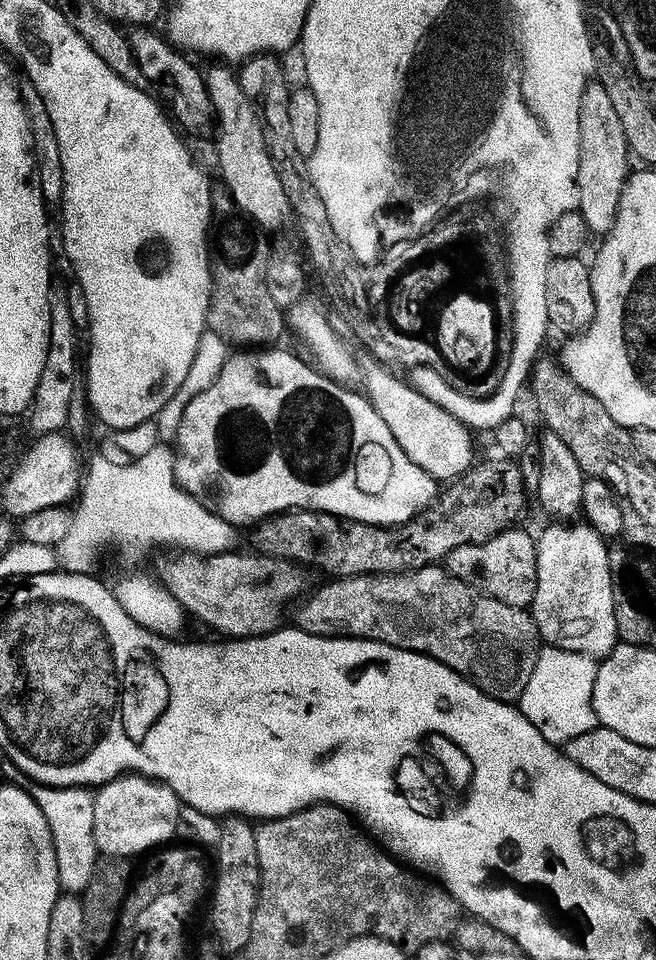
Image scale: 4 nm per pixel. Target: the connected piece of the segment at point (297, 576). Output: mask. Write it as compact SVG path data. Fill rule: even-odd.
M187 550L173 551L171 553L173 556L157 562L156 568L160 571L158 580L181 603L189 617L197 616L202 623L209 624L216 632L221 632L219 634L221 637L264 636L267 632L274 632L281 627L280 615L283 614L284 607L305 595L304 587L308 584L309 573L296 561L284 560L281 556L236 551L229 550L208 555Z

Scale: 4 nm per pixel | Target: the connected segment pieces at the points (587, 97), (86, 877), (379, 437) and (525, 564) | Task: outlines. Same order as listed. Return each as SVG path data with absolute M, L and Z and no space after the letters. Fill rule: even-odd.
M592 80L589 85L587 83L581 91L579 126L578 211L587 229L589 227L597 236L604 236L616 221L621 192L630 174L630 153L622 122L619 121L619 115L611 103L610 94L606 93L606 88L598 80Z
M33 783L30 791L38 810L42 810L42 818L46 818L50 826L61 889L68 894L83 893L98 863L94 842L93 793L87 787L51 788L48 784L38 783Z
M268 346L263 350L236 350L225 359L222 370L218 370L218 378L206 390L202 390L188 401L182 414L182 422L176 431L174 441L176 480L195 500L212 509L216 515L230 525L255 525L280 512L290 512L298 508L312 508L315 512L329 512L335 516L345 516L351 520L361 520L367 524L404 524L417 516L423 508L428 508L438 495L438 482L427 476L422 469L414 466L406 454L402 454L402 446L394 442L394 434L390 434L386 422L382 422L382 414L374 410L367 395L359 391L351 392L341 381L325 376L311 363L299 360L292 352L283 352L280 346Z
M520 526L505 528L486 542L467 544L450 550L446 567L452 576L457 576L473 588L479 588L489 596L506 602L506 606L527 609L532 603L538 582L536 540L530 533L523 532Z

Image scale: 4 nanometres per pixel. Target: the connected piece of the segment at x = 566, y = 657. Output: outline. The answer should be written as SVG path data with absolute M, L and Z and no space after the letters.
M548 646L536 653L534 670L530 682L526 682L522 690L518 707L527 720L538 726L542 738L551 744L563 746L570 738L578 738L578 734L586 734L586 730L597 727L592 705L596 665L593 657L581 652Z

